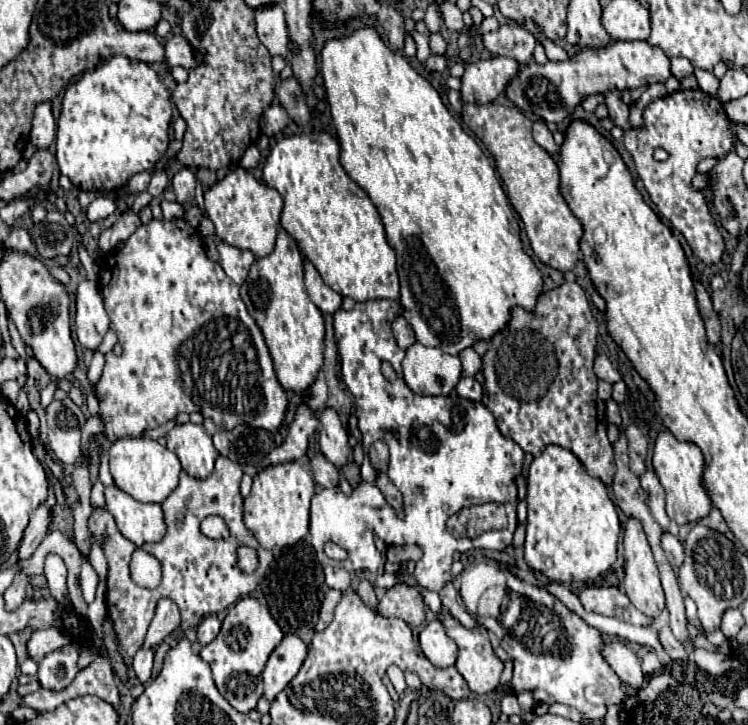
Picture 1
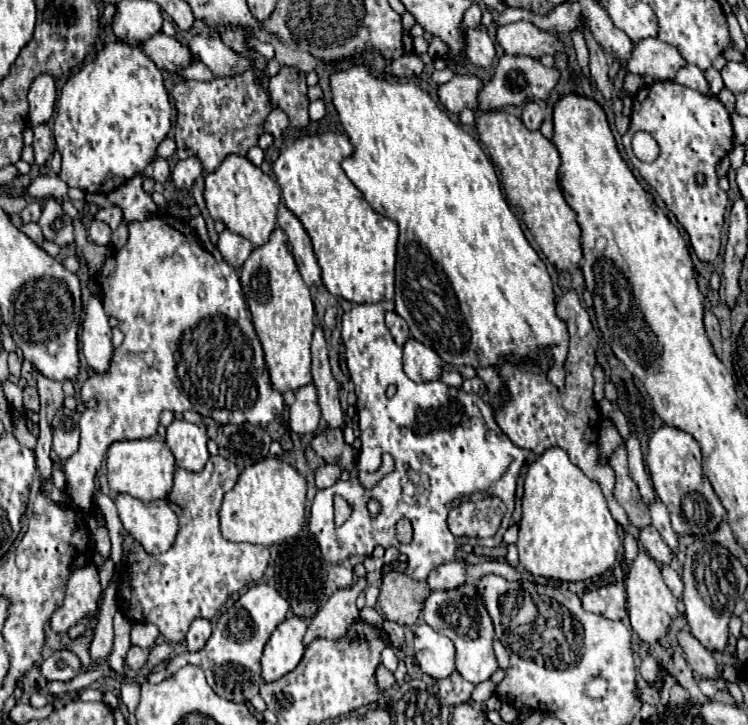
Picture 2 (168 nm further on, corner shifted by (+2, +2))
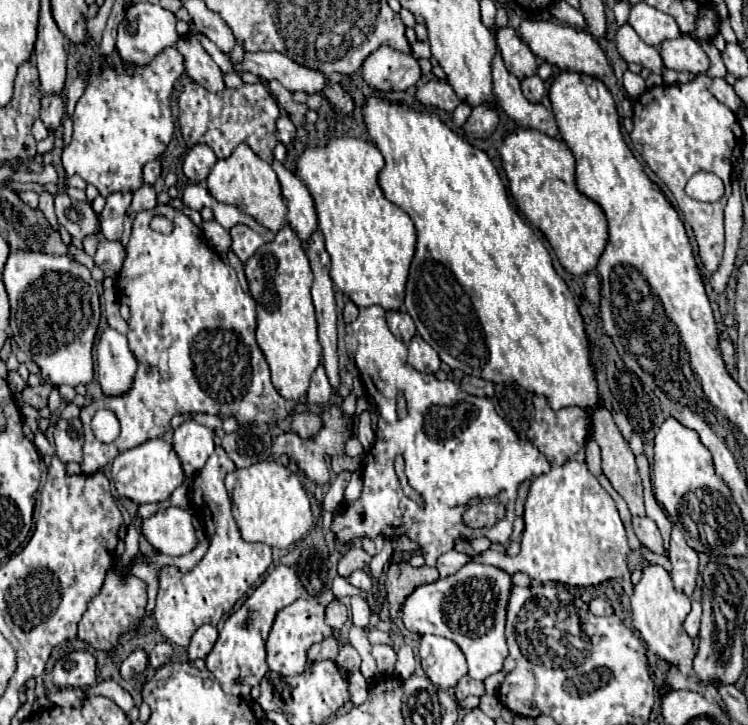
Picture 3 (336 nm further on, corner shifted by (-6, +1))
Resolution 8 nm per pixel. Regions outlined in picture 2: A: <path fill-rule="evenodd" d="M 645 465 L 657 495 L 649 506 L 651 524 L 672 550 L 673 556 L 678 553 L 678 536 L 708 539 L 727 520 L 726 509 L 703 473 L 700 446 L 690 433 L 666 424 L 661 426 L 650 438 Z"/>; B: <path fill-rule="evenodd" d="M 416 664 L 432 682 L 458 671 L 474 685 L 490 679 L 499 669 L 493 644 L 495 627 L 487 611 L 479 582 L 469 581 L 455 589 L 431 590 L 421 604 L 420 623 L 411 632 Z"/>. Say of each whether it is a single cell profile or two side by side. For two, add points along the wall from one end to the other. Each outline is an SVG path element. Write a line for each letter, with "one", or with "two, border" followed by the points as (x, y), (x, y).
A: two, border (656, 498), (667, 509), (671, 526), (678, 535)
B: two, border (420, 621), (424, 621), (436, 631), (449, 638), (454, 648), (455, 669)

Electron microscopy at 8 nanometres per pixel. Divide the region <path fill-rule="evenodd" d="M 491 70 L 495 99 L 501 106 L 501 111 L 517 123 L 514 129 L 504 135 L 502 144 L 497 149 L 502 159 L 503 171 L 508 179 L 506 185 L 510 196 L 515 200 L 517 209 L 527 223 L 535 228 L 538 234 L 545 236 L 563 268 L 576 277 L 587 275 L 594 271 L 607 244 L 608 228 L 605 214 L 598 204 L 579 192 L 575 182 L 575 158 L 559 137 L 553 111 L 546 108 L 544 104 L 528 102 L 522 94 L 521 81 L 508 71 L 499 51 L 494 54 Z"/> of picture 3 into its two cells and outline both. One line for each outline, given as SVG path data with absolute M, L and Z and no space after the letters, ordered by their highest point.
M495 52L492 64L493 93L501 111L521 128L539 130L551 137L559 137L553 111L544 104L528 102L521 90L521 81L511 74L504 65L502 55Z
M516 126L504 135L497 151L508 179L508 191L517 209L538 234L545 236L563 268L576 277L594 271L607 244L607 221L600 206L579 192L575 182L575 158L561 137L551 137L539 130Z

